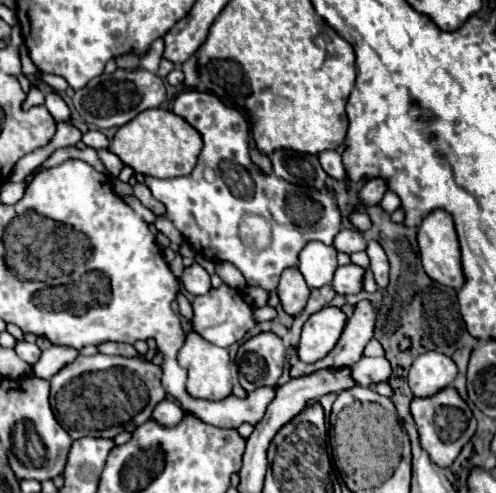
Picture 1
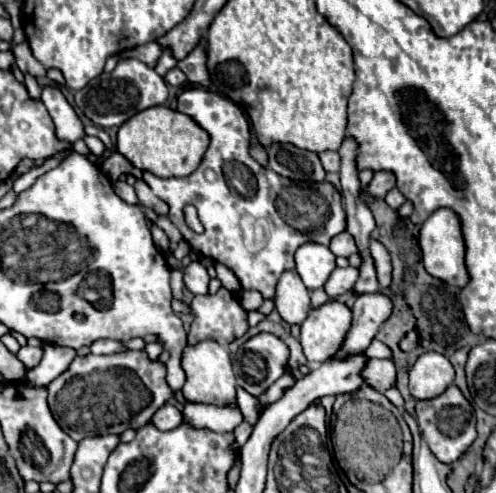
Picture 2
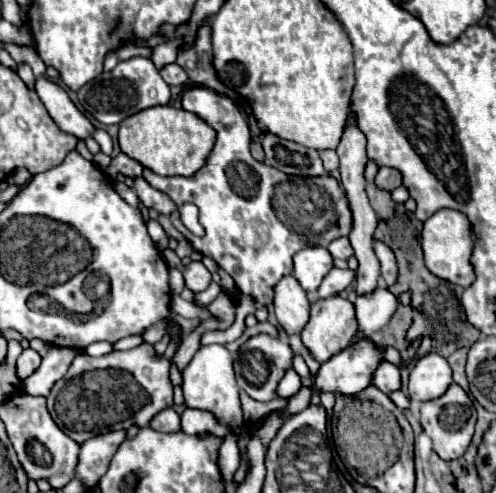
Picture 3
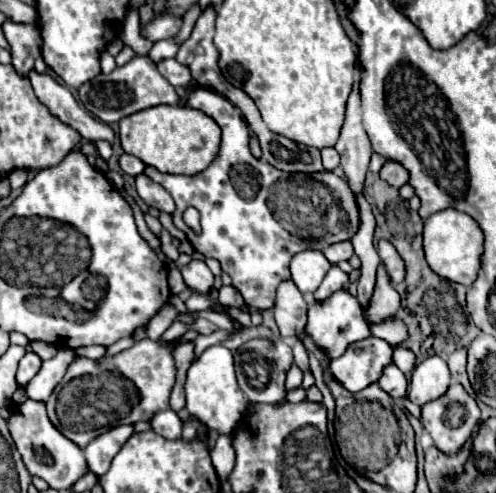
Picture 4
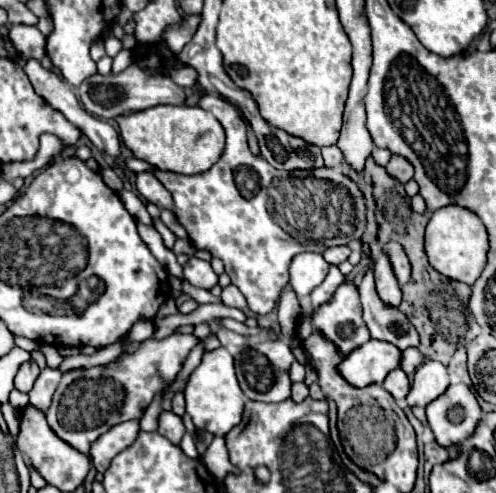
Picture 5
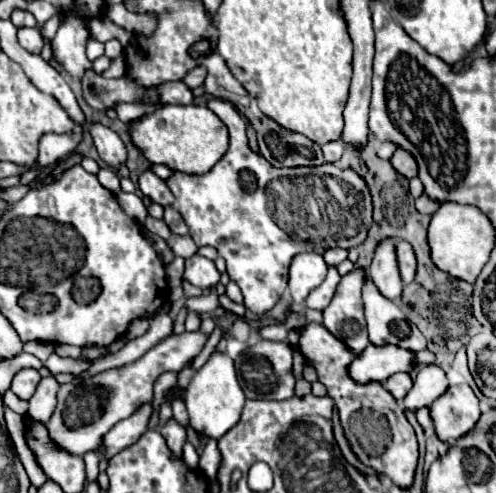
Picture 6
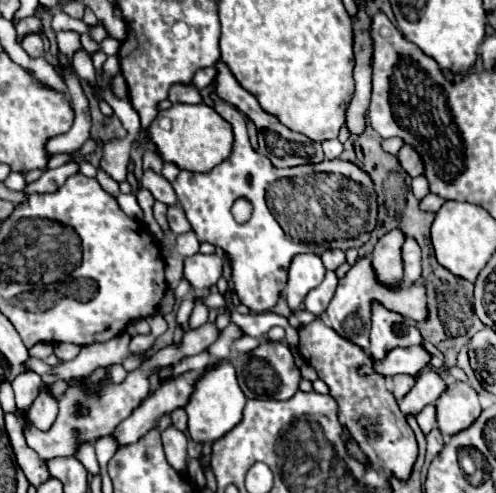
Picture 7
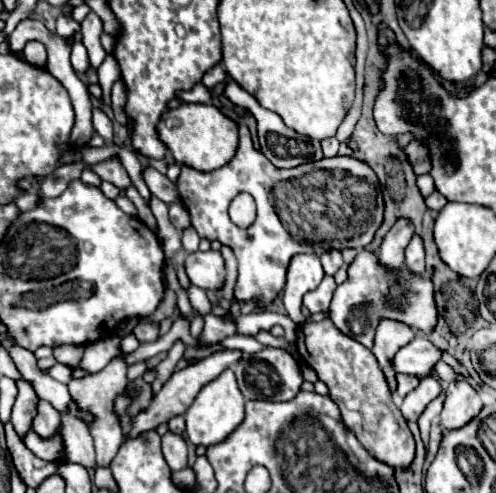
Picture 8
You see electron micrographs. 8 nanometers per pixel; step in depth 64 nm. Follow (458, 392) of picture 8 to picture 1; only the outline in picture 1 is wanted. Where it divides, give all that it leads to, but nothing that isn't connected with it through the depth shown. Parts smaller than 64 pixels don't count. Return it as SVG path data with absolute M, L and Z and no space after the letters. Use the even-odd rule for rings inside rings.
M448 386L434 396L414 398L410 408L412 408L414 422L418 426L420 444L430 454L430 460L436 462L438 466L450 466L460 454L460 450L464 448L464 444L468 444L468 440L476 432L476 418L468 408L468 404L460 398L454 386Z

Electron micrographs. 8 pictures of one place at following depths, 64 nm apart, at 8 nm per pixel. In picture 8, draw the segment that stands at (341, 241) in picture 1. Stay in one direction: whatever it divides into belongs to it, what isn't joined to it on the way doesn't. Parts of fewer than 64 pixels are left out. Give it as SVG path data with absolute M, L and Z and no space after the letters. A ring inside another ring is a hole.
M324 252L324 254L320 256L320 262L322 262L324 272L326 272L328 276L334 276L334 274L338 272L338 268L344 264L340 252Z

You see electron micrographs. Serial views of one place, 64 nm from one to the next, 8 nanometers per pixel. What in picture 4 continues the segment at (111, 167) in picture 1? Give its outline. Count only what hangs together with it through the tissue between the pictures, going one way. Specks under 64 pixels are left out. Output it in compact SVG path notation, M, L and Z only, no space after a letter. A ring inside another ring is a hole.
M122 154L120 166L122 166L122 170L124 170L126 174L130 174L130 176L138 176L138 174L142 174L144 168L146 168L146 164L144 164L142 160L138 160L136 156L132 156L132 154Z

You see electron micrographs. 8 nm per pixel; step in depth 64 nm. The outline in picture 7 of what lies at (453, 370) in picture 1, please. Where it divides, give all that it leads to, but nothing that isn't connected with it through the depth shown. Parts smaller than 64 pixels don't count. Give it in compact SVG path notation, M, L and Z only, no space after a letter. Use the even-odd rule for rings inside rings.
M426 368L418 378L416 378L416 386L400 400L400 410L402 414L412 414L416 416L424 406L436 402L440 398L440 394L446 390L446 384L442 380L442 376L436 370Z

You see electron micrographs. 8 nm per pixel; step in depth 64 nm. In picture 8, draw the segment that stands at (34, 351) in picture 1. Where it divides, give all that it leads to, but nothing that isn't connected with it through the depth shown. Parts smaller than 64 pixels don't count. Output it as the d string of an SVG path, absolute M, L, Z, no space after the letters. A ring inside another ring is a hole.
M18 380L18 398L12 408L12 426L22 440L28 434L28 430L32 428L32 420L36 416L36 406L38 406L38 396L32 390L30 382Z

